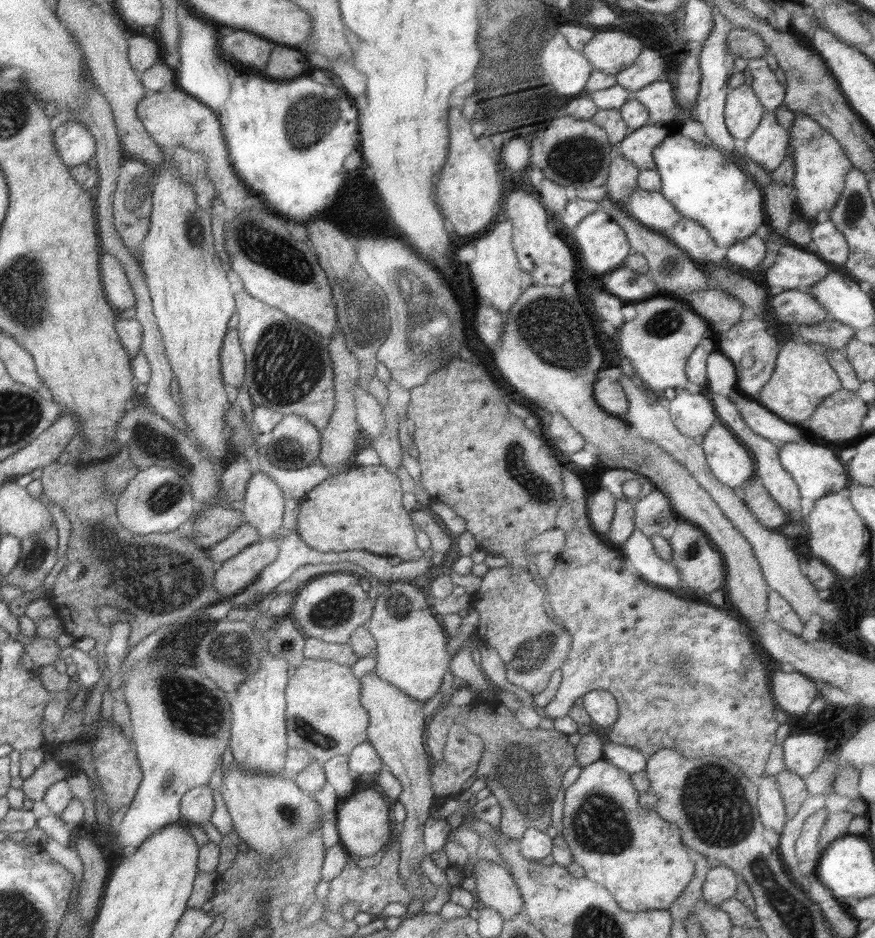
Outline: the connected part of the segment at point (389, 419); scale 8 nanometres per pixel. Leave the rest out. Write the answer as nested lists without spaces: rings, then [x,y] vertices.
[[[391,380],[387,384],[387,404],[381,406],[387,428],[381,434],[381,438],[373,438],[371,442],[371,448],[379,456],[381,466],[387,468],[389,472],[397,472],[397,468],[401,466],[403,454],[401,454],[401,442],[397,438],[397,422],[401,422],[401,418],[407,418],[409,402],[411,402],[409,390],[403,390],[397,382]]]

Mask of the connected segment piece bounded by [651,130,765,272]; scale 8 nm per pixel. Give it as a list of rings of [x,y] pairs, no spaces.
[[[673,130],[667,138],[663,138],[651,152],[651,158],[655,162],[655,170],[661,176],[661,194],[665,200],[673,204],[673,208],[689,220],[699,222],[709,236],[715,240],[719,248],[727,248],[725,260],[729,266],[741,268],[741,270],[765,270],[765,246],[763,240],[755,234],[755,228],[765,222],[765,198],[759,188],[759,184],[753,184],[751,176],[743,176],[743,172],[733,164],[733,160],[721,152],[719,148],[697,144],[685,136],[681,136],[677,130]]]

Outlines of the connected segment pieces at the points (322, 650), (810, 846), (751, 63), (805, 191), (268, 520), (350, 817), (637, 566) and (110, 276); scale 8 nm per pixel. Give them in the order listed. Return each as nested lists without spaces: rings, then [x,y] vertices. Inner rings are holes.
[[[307,638],[305,640],[305,648],[303,648],[303,658],[305,660],[329,660],[329,662],[337,662],[343,666],[349,666],[359,658],[351,644],[329,644],[323,642],[319,638]]]
[[[823,808],[803,822],[803,830],[801,830],[799,838],[795,840],[795,858],[799,862],[807,862],[813,856],[817,856],[819,836],[821,836],[821,830],[823,830],[827,818],[829,818],[829,810]]]
[[[749,58],[747,72],[749,72],[747,76],[753,78],[753,84],[751,84],[753,96],[759,98],[759,104],[763,106],[763,110],[773,112],[777,108],[783,108],[787,90],[777,82],[775,72],[769,70],[765,58]]]
[[[793,112],[793,116],[793,124],[789,126],[789,156],[793,158],[795,166],[795,178],[791,184],[797,190],[793,204],[795,212],[809,220],[819,212],[831,214],[831,208],[835,208],[841,192],[845,190],[845,178],[847,172],[851,172],[851,160],[847,158],[835,136],[831,136],[817,120],[813,120],[805,112]]]
[[[253,468],[253,476],[247,480],[245,498],[241,500],[243,520],[259,530],[261,538],[283,534],[283,490],[265,472]]]
[[[361,790],[345,800],[337,802],[337,832],[341,850],[355,854],[359,858],[373,858],[383,846],[387,846],[391,820],[389,820],[389,806],[375,790]]]
[[[633,530],[619,552],[627,560],[627,566],[651,586],[659,586],[663,590],[681,586],[677,568],[671,562],[665,562],[655,554],[653,544],[649,542],[647,536],[641,534],[641,530]]]
[[[101,252],[99,272],[101,272],[105,298],[111,304],[111,308],[115,308],[117,312],[125,312],[127,308],[135,306],[135,294],[129,284],[129,278],[125,274],[125,268],[115,256]]]

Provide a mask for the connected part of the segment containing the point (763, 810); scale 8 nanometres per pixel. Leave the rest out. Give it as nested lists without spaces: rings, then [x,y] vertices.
[[[763,774],[761,786],[757,786],[759,788],[757,812],[759,812],[759,818],[763,822],[763,828],[771,828],[773,832],[781,834],[785,828],[785,822],[787,822],[785,804],[783,804],[783,798],[781,798],[781,792],[779,792],[775,778],[773,776],[765,778],[765,776],[767,774]]]

